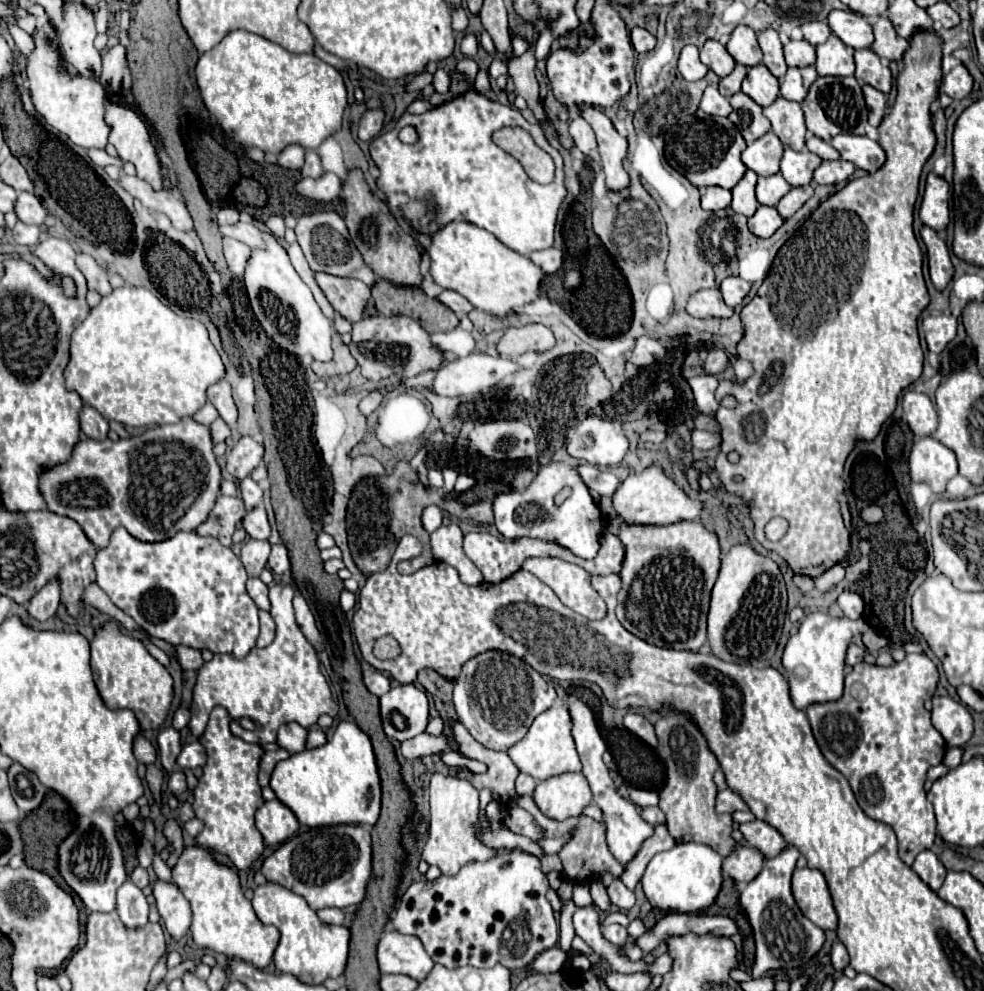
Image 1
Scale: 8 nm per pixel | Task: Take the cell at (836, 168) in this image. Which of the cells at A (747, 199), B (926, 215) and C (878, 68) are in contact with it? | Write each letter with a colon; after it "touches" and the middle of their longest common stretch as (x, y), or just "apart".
A: apart
B: apart
C: apart

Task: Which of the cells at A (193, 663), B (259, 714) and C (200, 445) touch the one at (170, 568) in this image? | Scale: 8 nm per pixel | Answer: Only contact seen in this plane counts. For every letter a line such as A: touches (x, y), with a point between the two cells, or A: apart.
A: touches (188, 646)
B: touches (233, 654)
C: touches (142, 539)

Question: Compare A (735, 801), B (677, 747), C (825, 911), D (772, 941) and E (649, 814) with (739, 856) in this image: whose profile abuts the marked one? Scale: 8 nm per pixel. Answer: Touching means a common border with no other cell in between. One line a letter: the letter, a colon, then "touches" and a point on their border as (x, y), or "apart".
A: apart
B: touches (731, 852)
C: apart
D: touches (754, 877)
E: apart

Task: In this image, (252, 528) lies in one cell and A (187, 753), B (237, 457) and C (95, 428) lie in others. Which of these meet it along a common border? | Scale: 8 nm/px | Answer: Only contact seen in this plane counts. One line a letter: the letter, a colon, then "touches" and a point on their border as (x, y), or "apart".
A: apart
B: apart
C: apart

